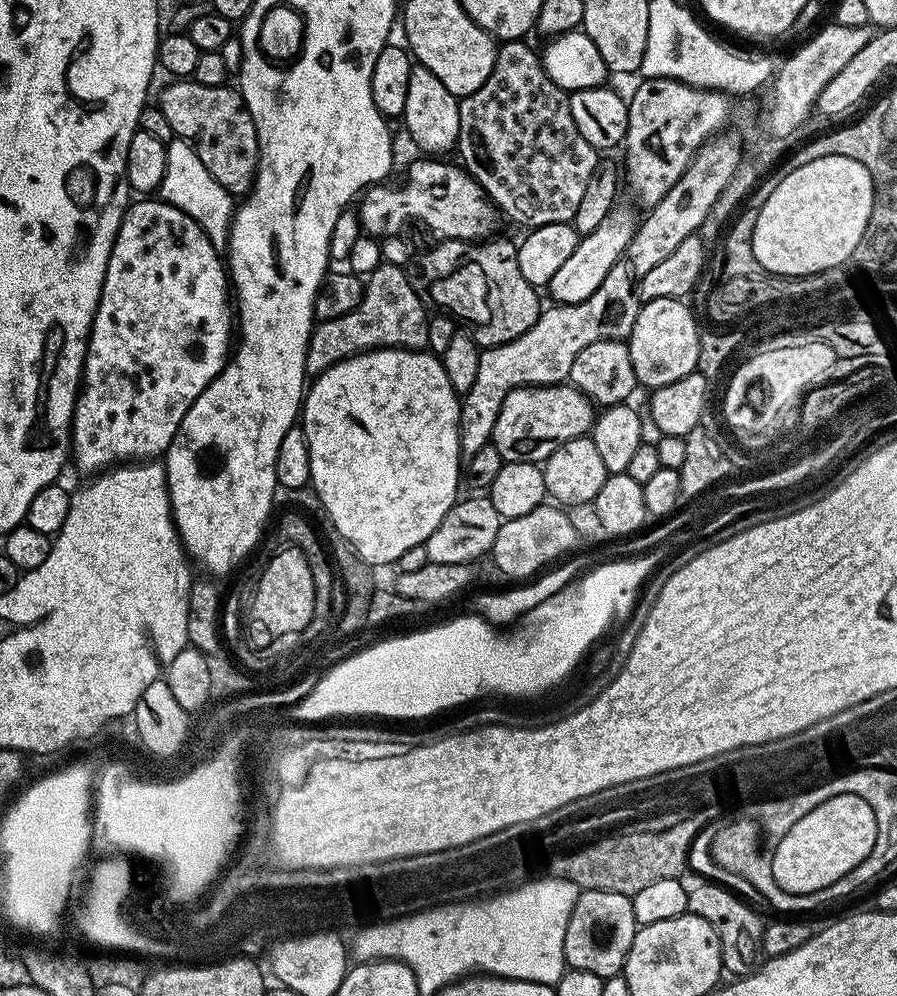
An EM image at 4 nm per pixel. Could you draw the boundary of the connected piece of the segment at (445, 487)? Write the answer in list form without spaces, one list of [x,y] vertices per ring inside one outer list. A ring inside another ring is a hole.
[[[373,348],[370,352],[360,352],[357,356],[351,356],[349,360],[330,366],[330,370],[315,377],[307,385],[302,405],[302,427],[310,450],[311,487],[313,489],[316,487],[316,496],[332,519],[331,527],[336,528],[338,534],[342,534],[342,538],[348,540],[348,543],[356,549],[360,559],[369,566],[395,565],[402,558],[402,554],[406,554],[406,550],[424,544],[430,538],[430,534],[434,534],[442,518],[446,518],[446,514],[458,499],[456,487],[461,487],[462,484],[460,400],[450,386],[450,378],[446,378],[444,361],[439,355],[415,348]]]

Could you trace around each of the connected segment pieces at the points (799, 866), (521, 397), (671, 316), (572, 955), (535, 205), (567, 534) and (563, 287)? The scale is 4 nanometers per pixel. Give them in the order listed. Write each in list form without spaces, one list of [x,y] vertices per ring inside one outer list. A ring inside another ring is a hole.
[[[838,794],[822,802],[822,806],[814,806],[810,814],[798,818],[798,822],[777,839],[780,841],[772,852],[771,881],[792,888],[792,895],[808,892],[808,888],[820,888],[820,884],[828,884],[828,880],[838,882],[838,878],[850,874],[858,862],[872,853],[877,834],[870,802],[854,794]]]
[[[565,382],[562,384],[531,384],[529,388],[515,388],[506,394],[502,406],[498,410],[498,418],[494,422],[491,444],[502,454],[505,462],[530,462],[543,465],[544,461],[554,454],[557,444],[565,444],[579,436],[591,433],[592,422],[598,415],[588,397],[583,396],[577,388]]]
[[[654,298],[641,303],[634,330],[626,341],[637,385],[645,384],[648,390],[655,390],[697,371],[701,329],[696,328],[696,316],[684,303],[683,299],[674,298]]]
[[[610,890],[581,891],[578,902],[570,914],[570,922],[566,922],[566,938],[564,939],[565,965],[569,969],[586,970],[590,974],[598,974],[605,978],[619,977],[624,971],[624,963],[630,954],[630,946],[634,942],[637,927],[632,897],[626,894],[610,894]]]
[[[524,38],[506,40],[497,47],[494,70],[490,70],[490,78],[486,78],[486,82],[481,88],[474,90],[474,94],[460,100],[460,133],[456,139],[456,148],[458,153],[460,152],[461,160],[459,163],[464,171],[484,187],[484,193],[496,203],[497,208],[507,219],[509,216],[514,223],[521,224],[524,230],[531,230],[547,224],[567,224],[572,221],[574,210],[578,210],[578,202],[582,202],[582,194],[586,191],[586,182],[590,182],[590,174],[594,174],[598,163],[598,149],[590,146],[590,142],[586,142],[586,138],[582,138],[582,134],[578,134],[578,126],[574,126],[574,114],[570,114],[570,102],[568,101],[569,93],[559,88],[548,77],[542,63],[541,53],[537,49],[535,52],[527,44],[528,42]]]
[[[545,502],[530,510],[530,514],[522,514],[522,518],[504,520],[490,553],[490,560],[496,563],[497,570],[504,576],[513,576],[513,581],[520,582],[535,577],[541,570],[555,565],[561,557],[571,553],[571,548],[576,544],[576,528],[564,512],[567,511],[563,507]]]
[[[617,206],[612,209],[611,214],[602,218],[602,226],[598,226],[598,230],[594,230],[589,236],[581,236],[574,254],[566,258],[566,263],[554,273],[554,278],[550,278],[546,286],[546,292],[553,296],[553,301],[556,304],[580,304],[590,298],[590,294],[594,294],[594,290],[602,286],[606,274],[610,274],[610,270],[626,250],[636,232],[637,223],[638,216],[630,209]]]

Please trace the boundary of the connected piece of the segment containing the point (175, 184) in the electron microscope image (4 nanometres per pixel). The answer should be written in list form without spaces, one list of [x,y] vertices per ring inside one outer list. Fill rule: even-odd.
[[[174,138],[166,147],[168,149],[166,174],[158,189],[159,199],[182,210],[182,214],[194,218],[194,222],[198,222],[198,226],[202,226],[202,230],[210,238],[212,245],[217,250],[223,249],[228,242],[228,230],[232,227],[233,195],[214,180],[213,174],[206,170],[188,141]]]

